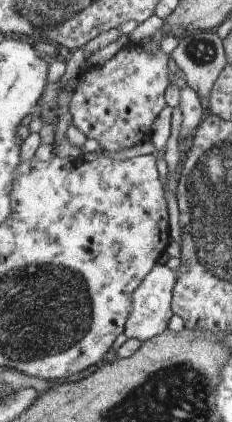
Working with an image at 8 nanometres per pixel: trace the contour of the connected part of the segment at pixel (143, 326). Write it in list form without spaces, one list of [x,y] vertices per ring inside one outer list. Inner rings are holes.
[[[155,264],[150,275],[147,276],[146,279],[143,280],[143,283],[134,291],[132,309],[126,321],[126,328],[124,329],[124,334],[127,338],[137,338],[145,343],[168,330],[167,325],[169,325],[169,321],[173,319],[173,315],[175,315],[172,304],[177,279],[177,270],[167,267],[165,264]]]

